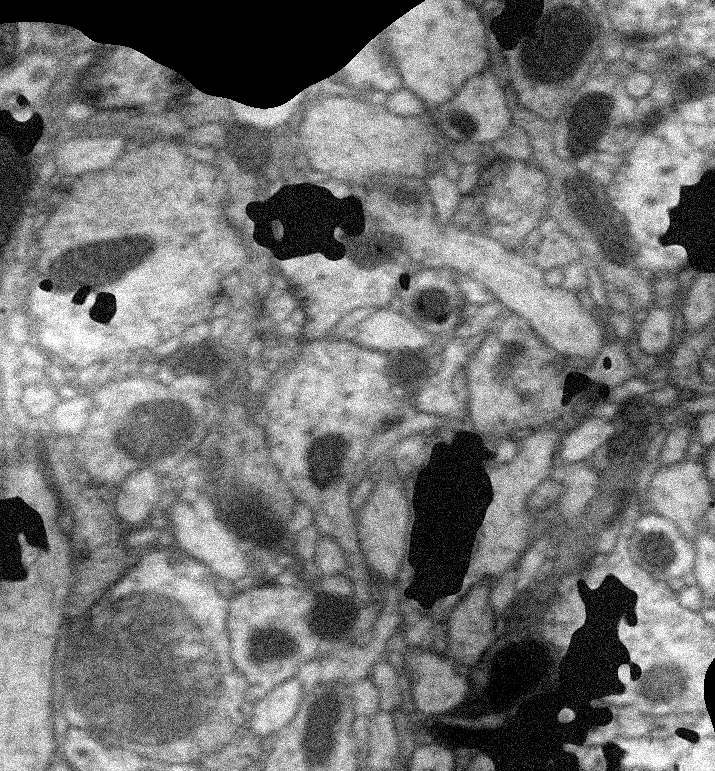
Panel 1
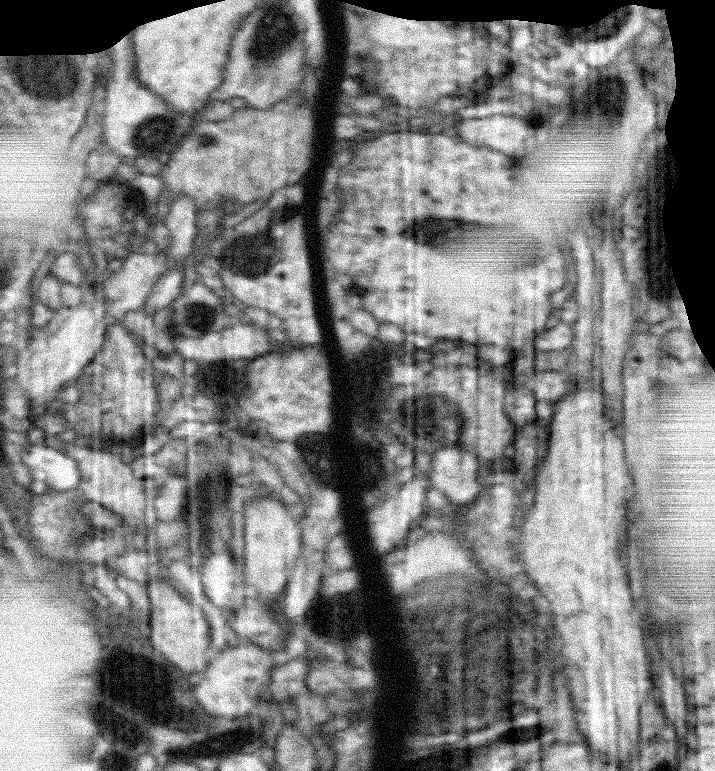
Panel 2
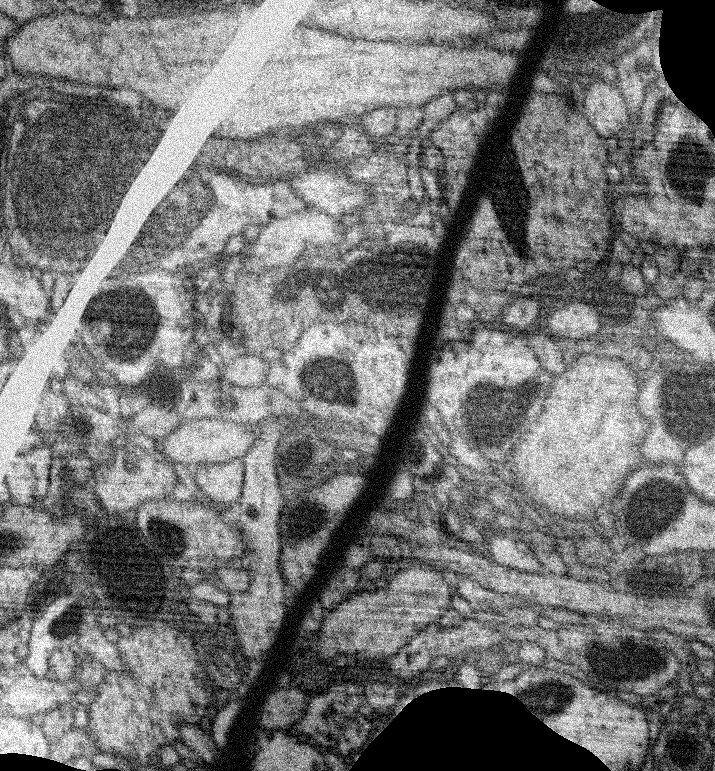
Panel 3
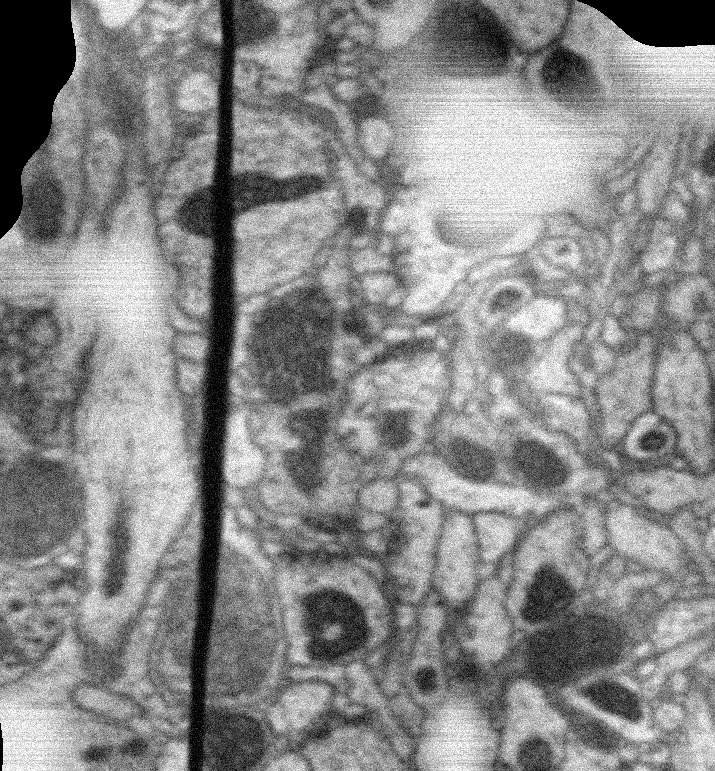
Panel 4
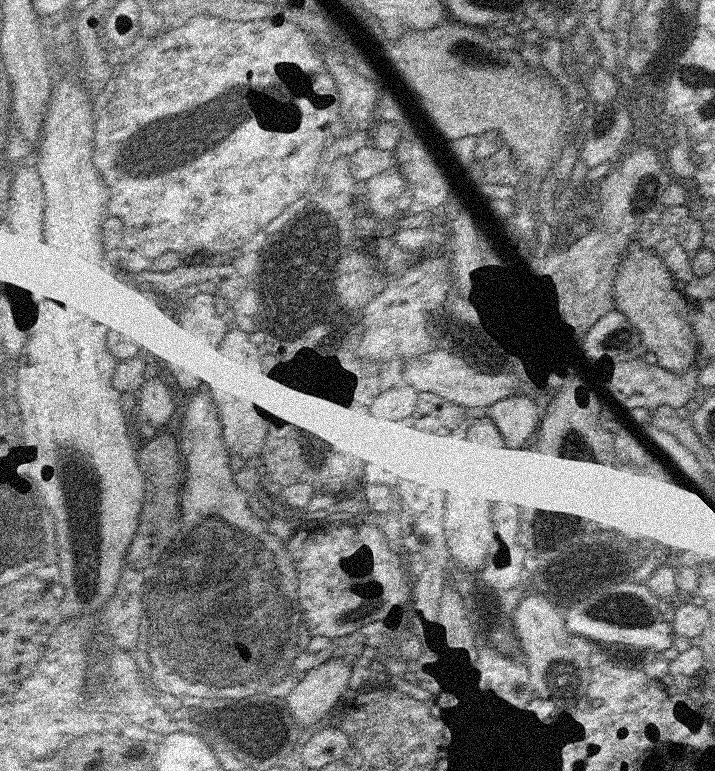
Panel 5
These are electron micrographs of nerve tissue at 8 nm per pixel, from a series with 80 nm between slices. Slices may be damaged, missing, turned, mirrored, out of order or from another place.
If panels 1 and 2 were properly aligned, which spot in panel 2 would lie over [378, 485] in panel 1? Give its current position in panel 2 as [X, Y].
[271, 489]

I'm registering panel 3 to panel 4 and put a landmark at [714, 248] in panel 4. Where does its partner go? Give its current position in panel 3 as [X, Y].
[502, 656]

